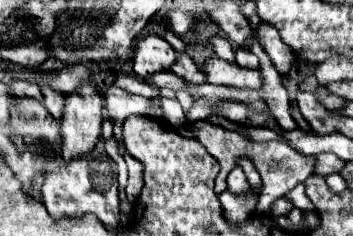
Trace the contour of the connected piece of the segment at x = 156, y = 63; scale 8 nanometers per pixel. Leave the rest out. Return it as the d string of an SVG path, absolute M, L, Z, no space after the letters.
M147 35L137 41L133 55L133 71L139 79L151 77L157 69L169 69L177 61L173 47L159 35Z

